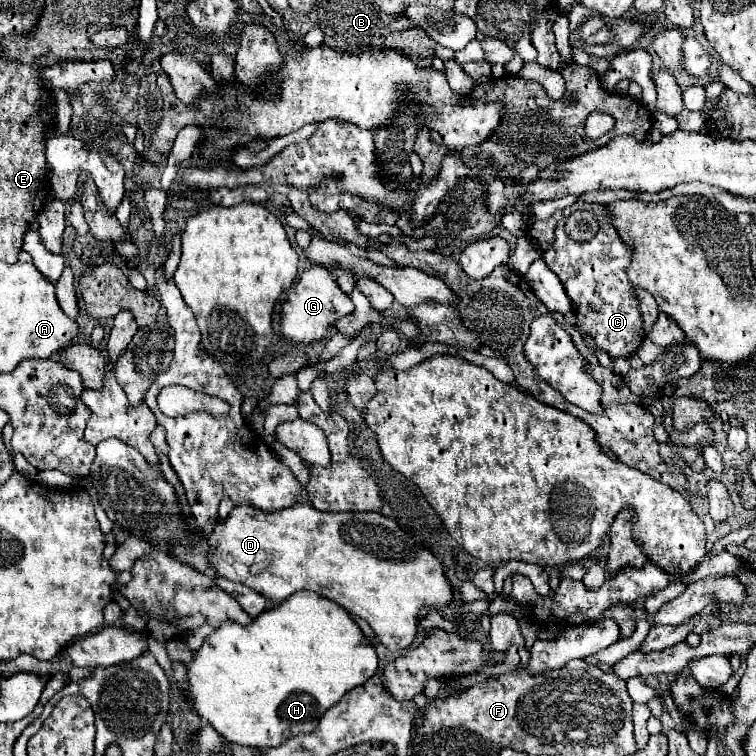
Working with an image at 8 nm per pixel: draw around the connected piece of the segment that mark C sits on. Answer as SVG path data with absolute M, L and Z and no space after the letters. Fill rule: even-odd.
M577 202L569 211L567 207L563 216L556 227L556 241L552 249L542 255L542 259L560 277L568 297L576 305L582 333L590 333L596 339L596 345L608 355L630 357L646 337L646 333L642 333L644 323L640 317L640 301L634 295L632 281L626 277L626 269L632 261L632 247L626 245L620 235L616 235L616 227L612 225L612 215L608 213L606 205ZM576 210L594 211L594 215L598 215L600 231L594 235L594 239L580 243L568 239L564 233L564 220Z

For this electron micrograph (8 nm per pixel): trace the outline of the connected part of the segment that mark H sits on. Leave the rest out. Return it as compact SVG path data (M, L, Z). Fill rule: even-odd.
M300 591L284 603L260 613L250 625L224 623L218 627L188 665L188 695L194 699L198 715L208 721L224 739L246 747L278 747L286 739L312 733L324 711L336 705L344 693L360 687L374 677L378 657L372 643L366 639L354 617L318 593Z

